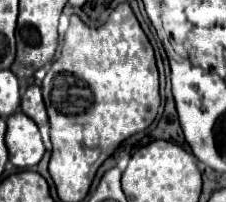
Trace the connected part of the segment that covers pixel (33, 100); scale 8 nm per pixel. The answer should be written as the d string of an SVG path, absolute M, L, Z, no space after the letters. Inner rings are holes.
M31 85L25 95L21 97L21 111L25 115L29 115L35 125L39 127L39 135L42 137L49 137L49 121L45 105L43 105L43 97L41 97L41 89L37 85ZM43 126L48 126L41 129Z

